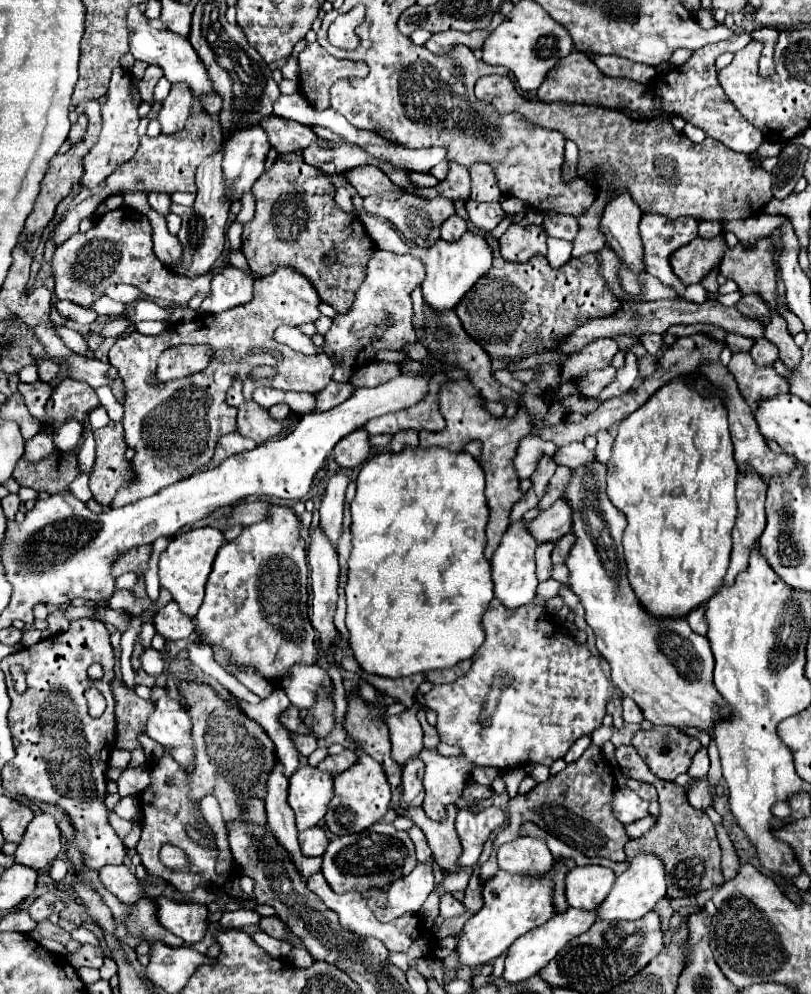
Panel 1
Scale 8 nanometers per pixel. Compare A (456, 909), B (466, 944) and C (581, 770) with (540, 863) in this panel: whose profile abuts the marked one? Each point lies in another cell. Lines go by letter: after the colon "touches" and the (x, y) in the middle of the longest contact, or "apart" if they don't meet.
A: apart
B: touches (524, 874)
C: touches (498, 849)

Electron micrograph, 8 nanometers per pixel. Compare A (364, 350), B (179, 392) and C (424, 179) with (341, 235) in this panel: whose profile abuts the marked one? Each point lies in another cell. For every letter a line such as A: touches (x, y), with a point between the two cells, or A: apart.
A: touches (359, 286)
B: touches (298, 272)
C: apart

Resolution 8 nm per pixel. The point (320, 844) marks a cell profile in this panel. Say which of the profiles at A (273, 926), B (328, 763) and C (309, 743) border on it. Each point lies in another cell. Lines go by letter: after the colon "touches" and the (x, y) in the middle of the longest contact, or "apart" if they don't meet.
A: apart
B: apart
C: apart

